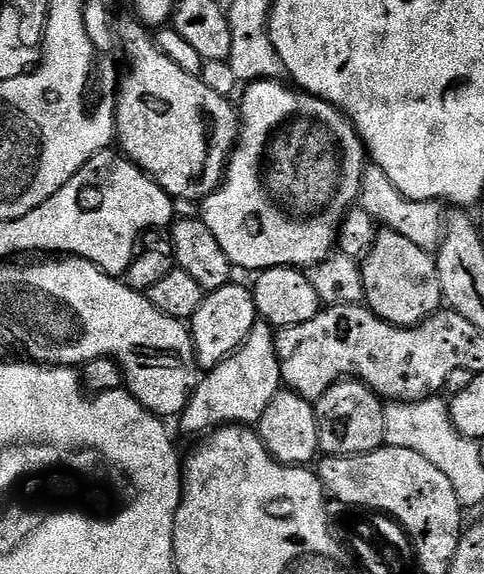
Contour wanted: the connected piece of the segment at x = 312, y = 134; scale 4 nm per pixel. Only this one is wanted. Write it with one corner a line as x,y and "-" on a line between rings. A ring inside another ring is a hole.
257,80
242,89
243,105
240,103
237,108
241,117
239,139
231,150
222,184
201,201
201,219
213,238
222,248
243,248
243,268
250,274
266,268
310,270
332,255
339,225
356,207
363,170
369,163
363,141
340,108
285,85
277,80

